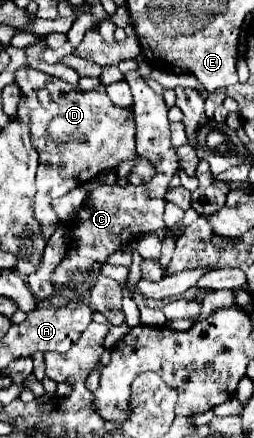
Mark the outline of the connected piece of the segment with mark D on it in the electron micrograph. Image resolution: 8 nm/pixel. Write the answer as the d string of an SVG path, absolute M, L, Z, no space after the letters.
M24 66L16 72L16 82L22 90L22 99L16 116L18 116L20 122L30 126L32 144L39 153L39 166L36 173L36 188L38 190L36 190L32 207L46 238L52 236L52 232L58 224L58 216L50 205L51 199L60 198L66 192L74 190L78 187L78 182L88 182L96 174L112 170L118 164L122 164L124 160L136 160L130 176L126 178L130 184L140 184L146 176L150 176L150 172L154 172L154 168L150 168L150 164L146 164L136 154L136 148L134 148L134 112L132 112L132 108L114 106L110 102L110 98L106 96L104 86L96 86L94 90L82 91L59 78L48 76L40 70L34 70L30 66Z

